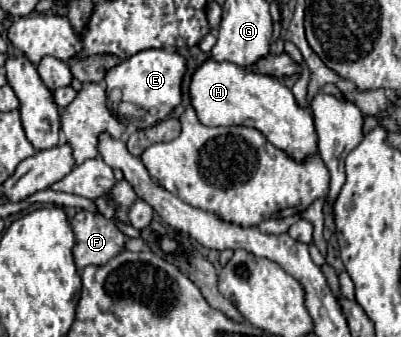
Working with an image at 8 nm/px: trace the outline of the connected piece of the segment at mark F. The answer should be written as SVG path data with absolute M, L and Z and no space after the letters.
M92 211L76 213L72 229L76 235L72 253L78 269L88 265L106 265L112 257L126 251L126 243L130 241L112 219Z

